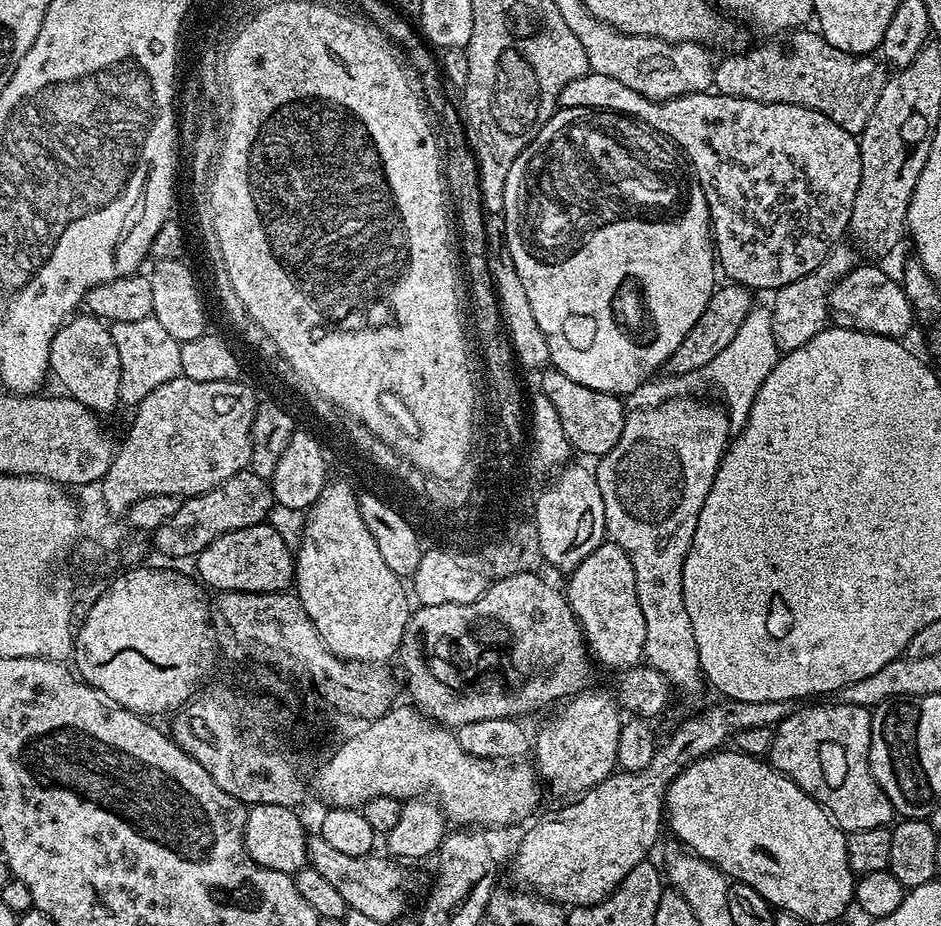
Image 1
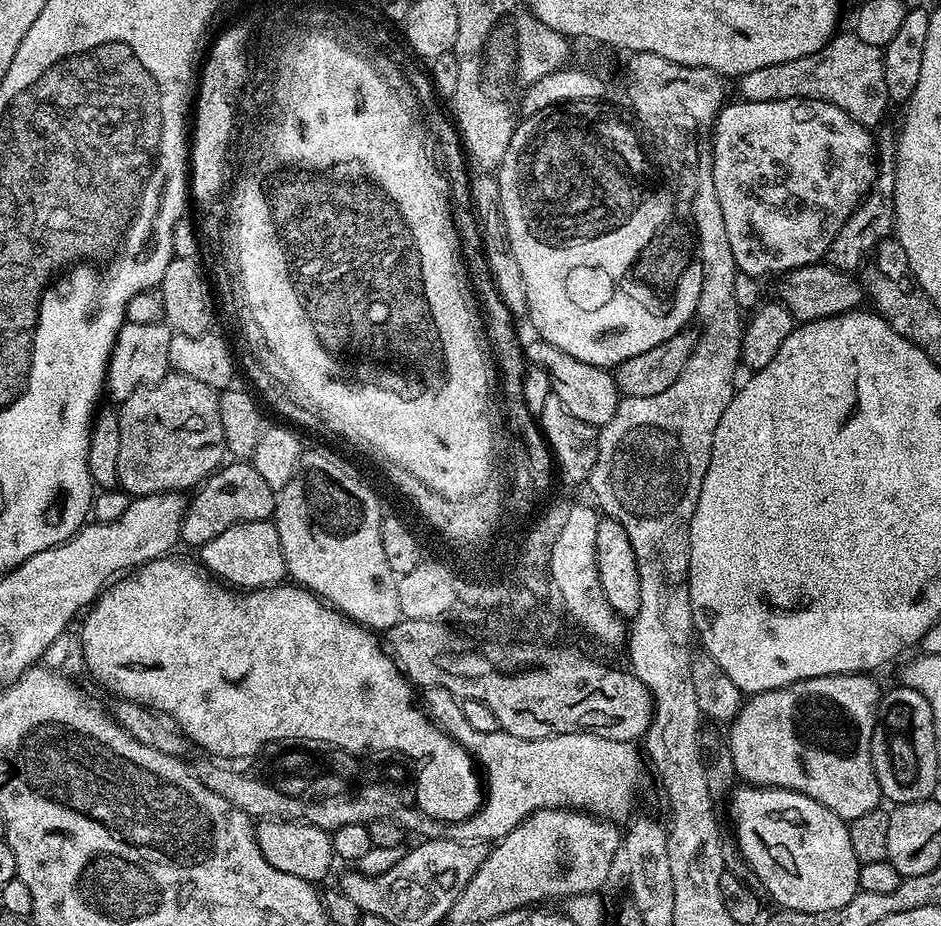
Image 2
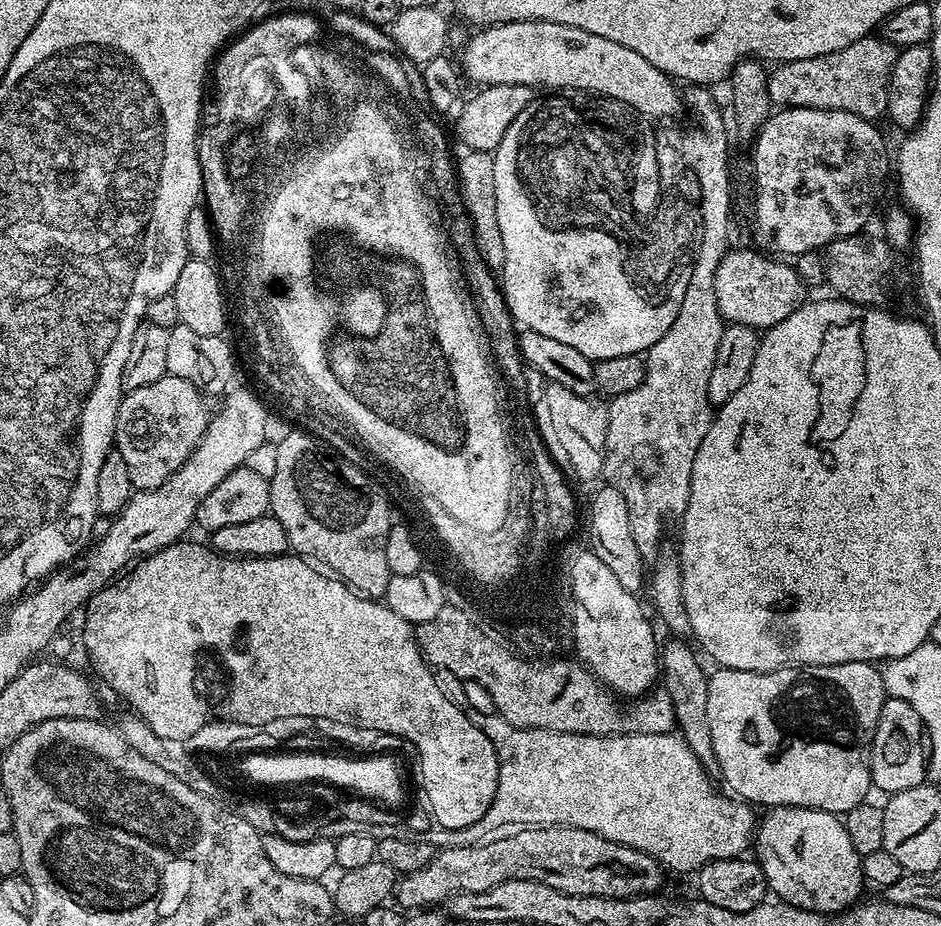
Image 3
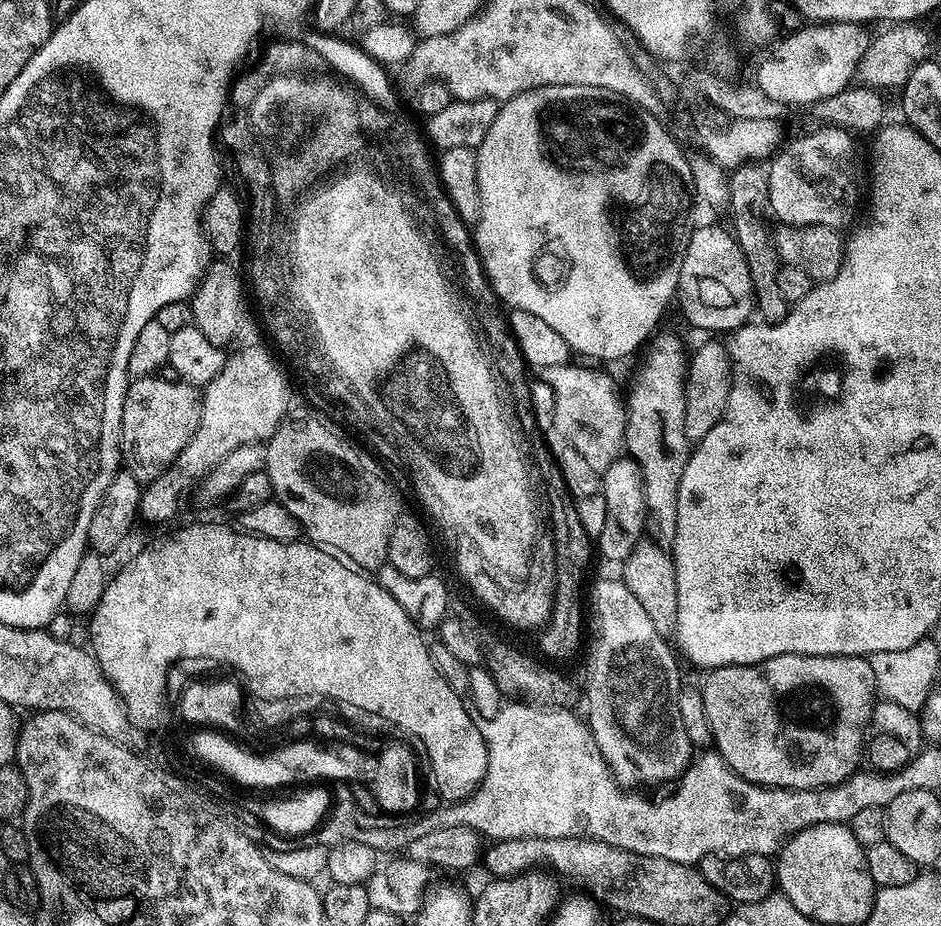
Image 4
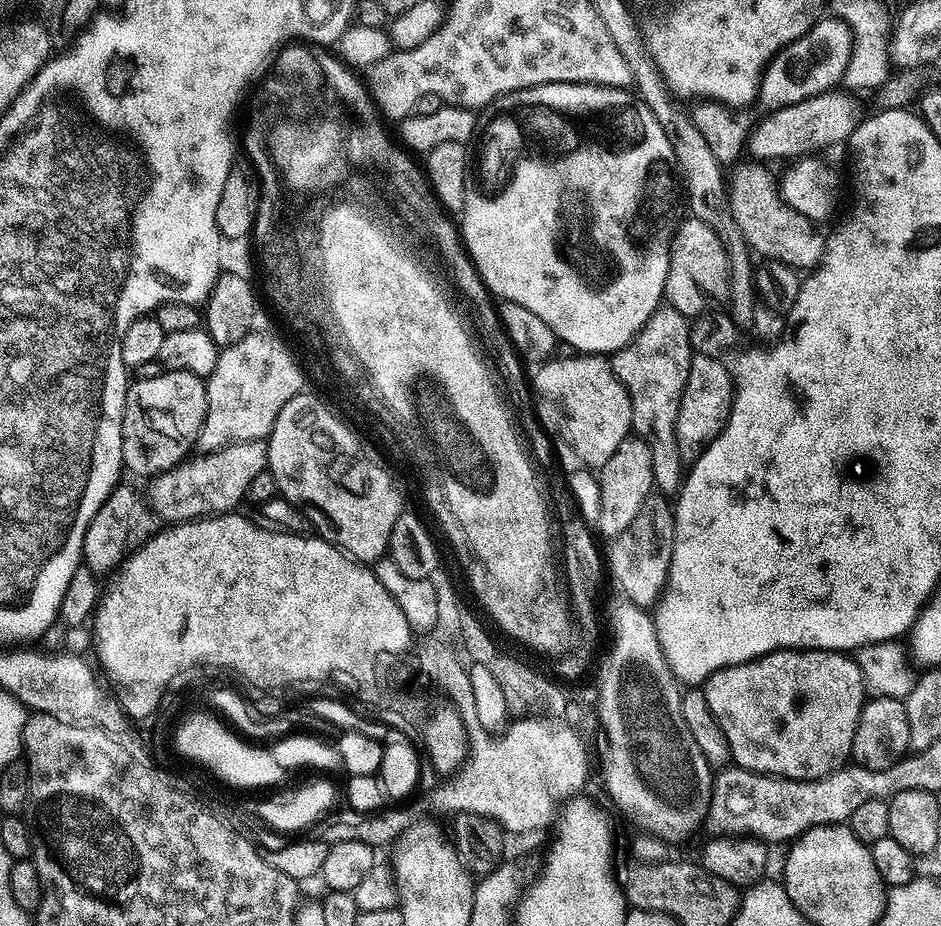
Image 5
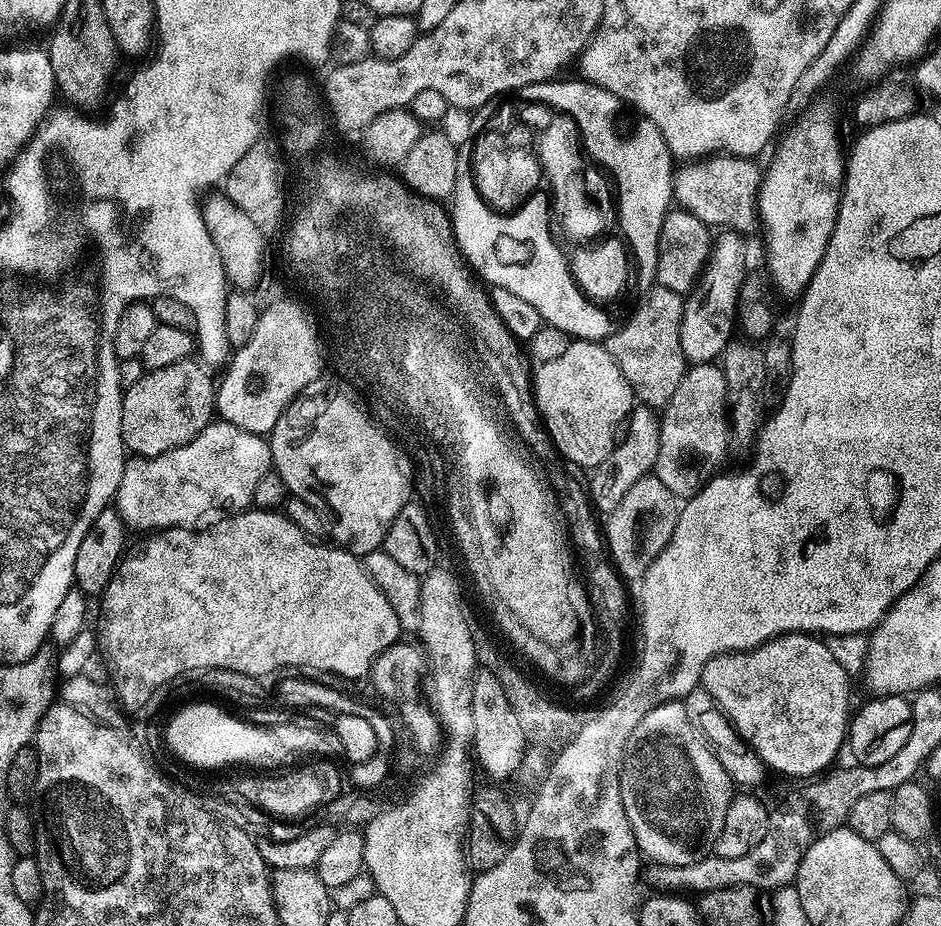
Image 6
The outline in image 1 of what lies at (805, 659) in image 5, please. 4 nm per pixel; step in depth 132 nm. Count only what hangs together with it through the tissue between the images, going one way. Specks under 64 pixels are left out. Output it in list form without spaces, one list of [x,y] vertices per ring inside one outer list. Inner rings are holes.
[[[824,702],[809,703],[812,704],[809,708],[797,707],[783,722],[775,725],[776,737],[772,740],[770,757],[772,767],[790,777],[803,792],[810,794],[810,798],[817,800],[845,833],[889,827],[894,820],[894,809],[882,786],[878,786],[872,777],[872,767],[868,761],[872,737],[871,711],[853,704],[820,703]]]

